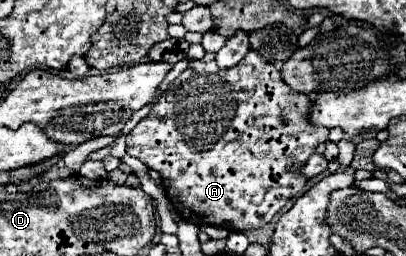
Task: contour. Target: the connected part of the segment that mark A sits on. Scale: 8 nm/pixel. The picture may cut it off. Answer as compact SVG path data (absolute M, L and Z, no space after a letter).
M254 49L230 69L220 69L216 61L190 61L156 101L150 115L140 119L126 135L126 147L128 155L138 157L148 169L164 177L166 195L182 219L220 227L230 223L232 231L260 229L272 221L290 197L304 191L308 179L294 167L302 167L316 147L328 139L326 127L310 123L312 107L310 97L292 91L282 81L280 71Z

